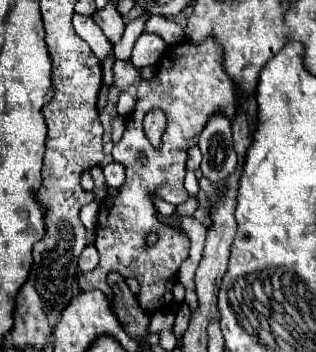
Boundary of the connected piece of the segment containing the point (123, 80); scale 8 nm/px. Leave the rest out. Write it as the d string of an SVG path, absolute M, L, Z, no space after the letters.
M115 60L115 64L113 64L113 74L115 74L115 84L117 84L119 88L123 88L123 90L125 90L129 84L133 84L135 80L141 82L139 70L135 70L133 64L125 64L125 62L121 62L121 60Z

